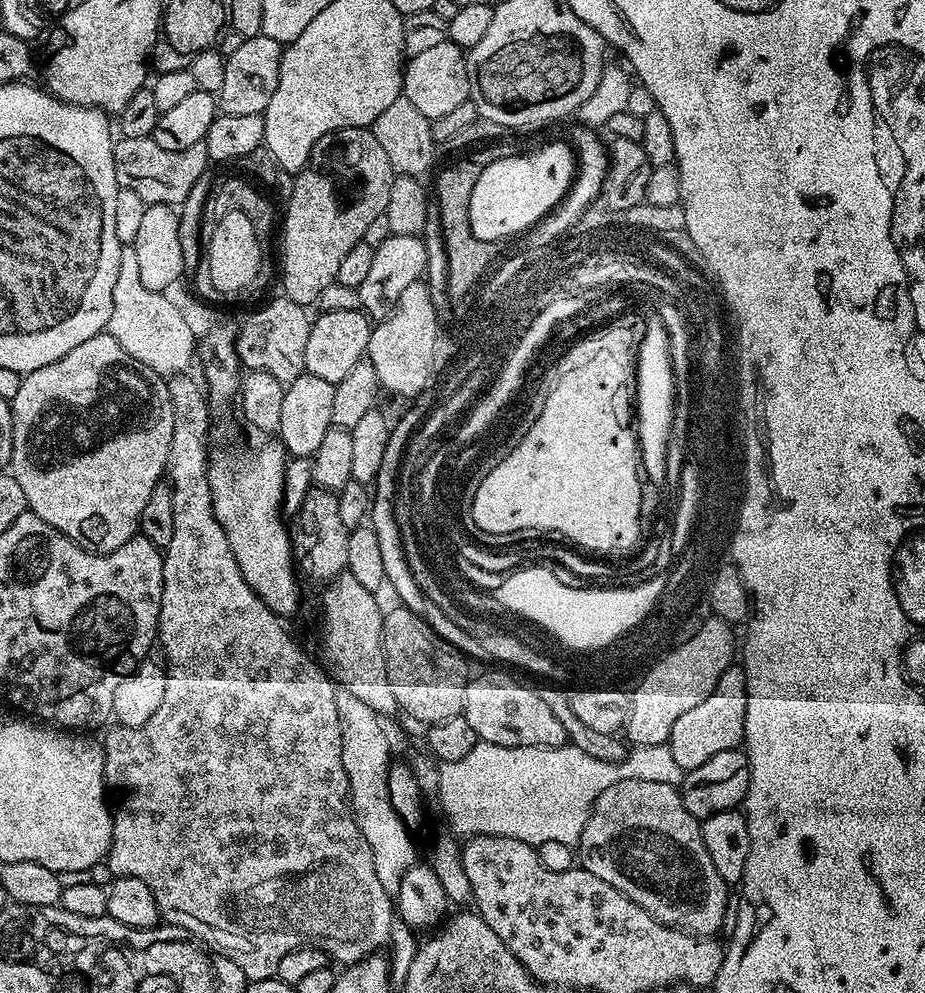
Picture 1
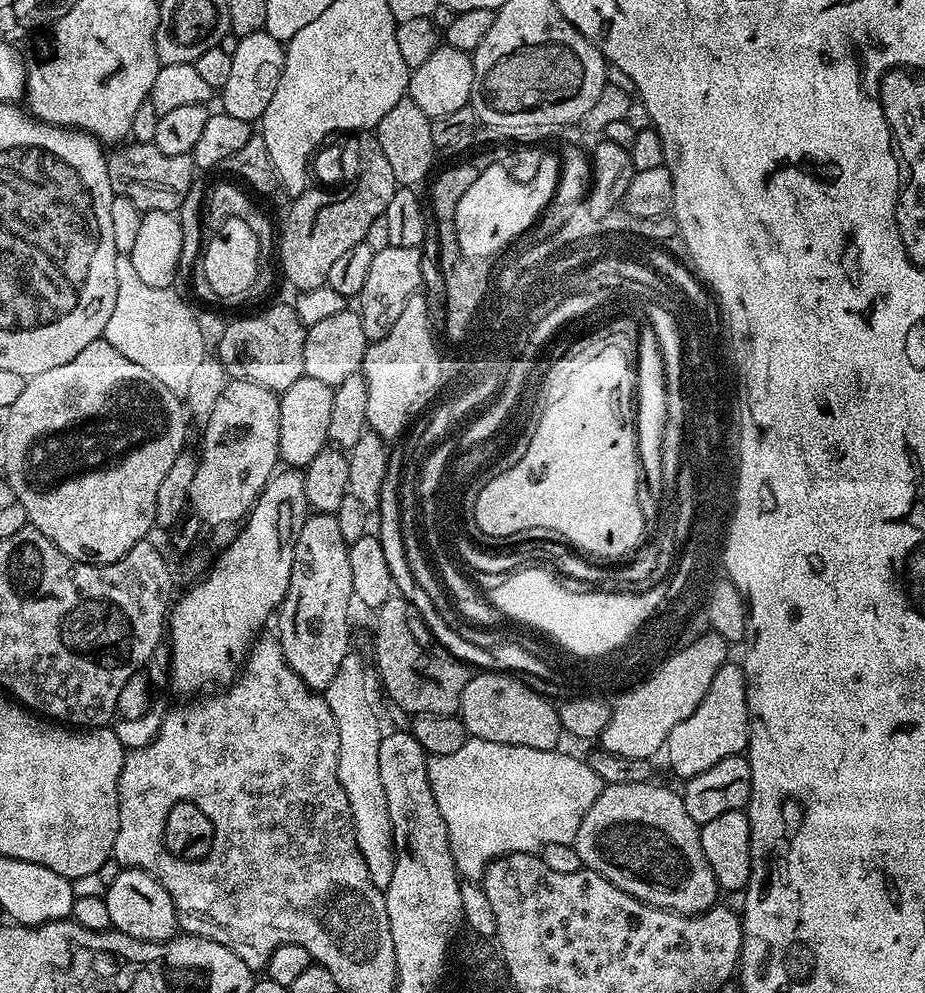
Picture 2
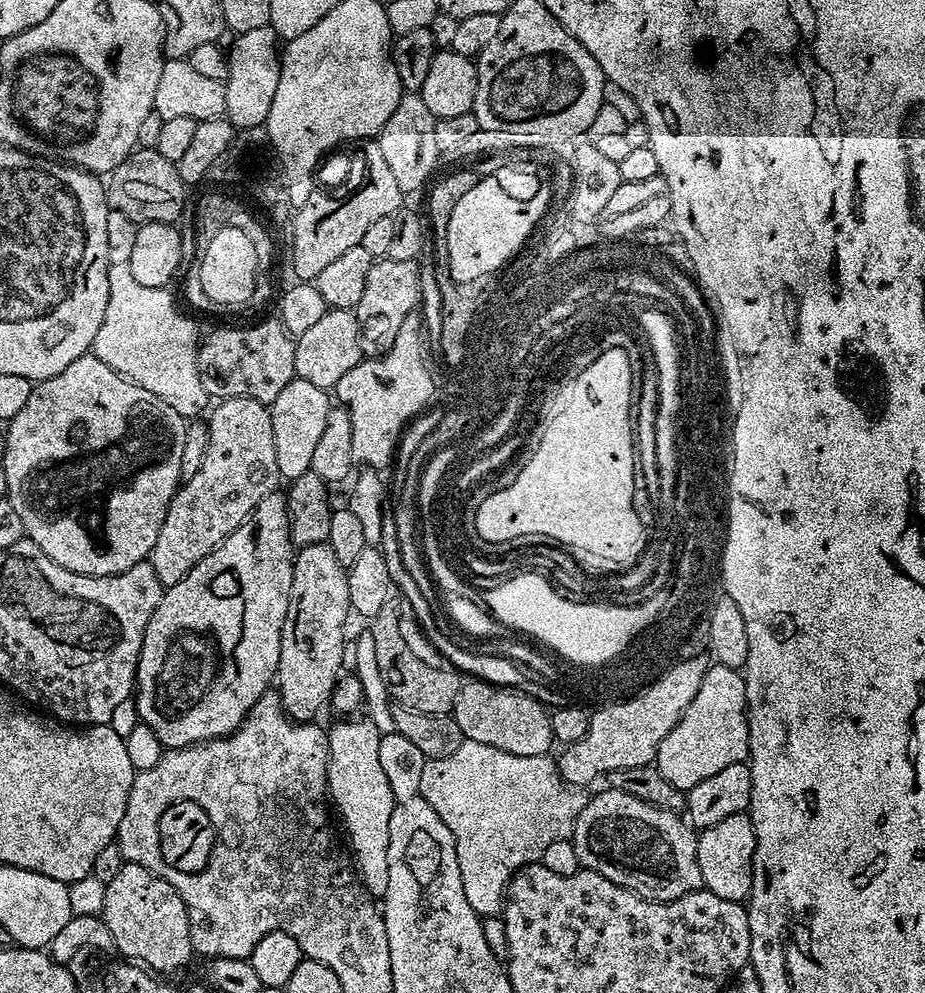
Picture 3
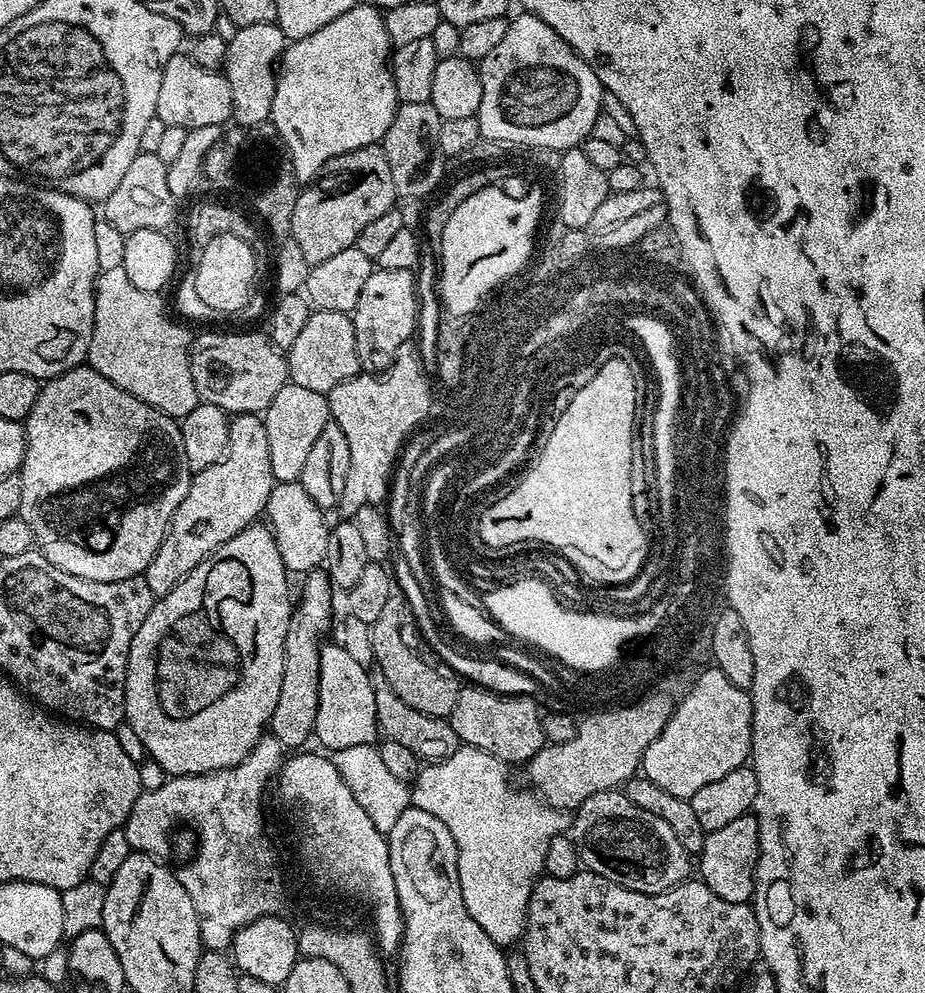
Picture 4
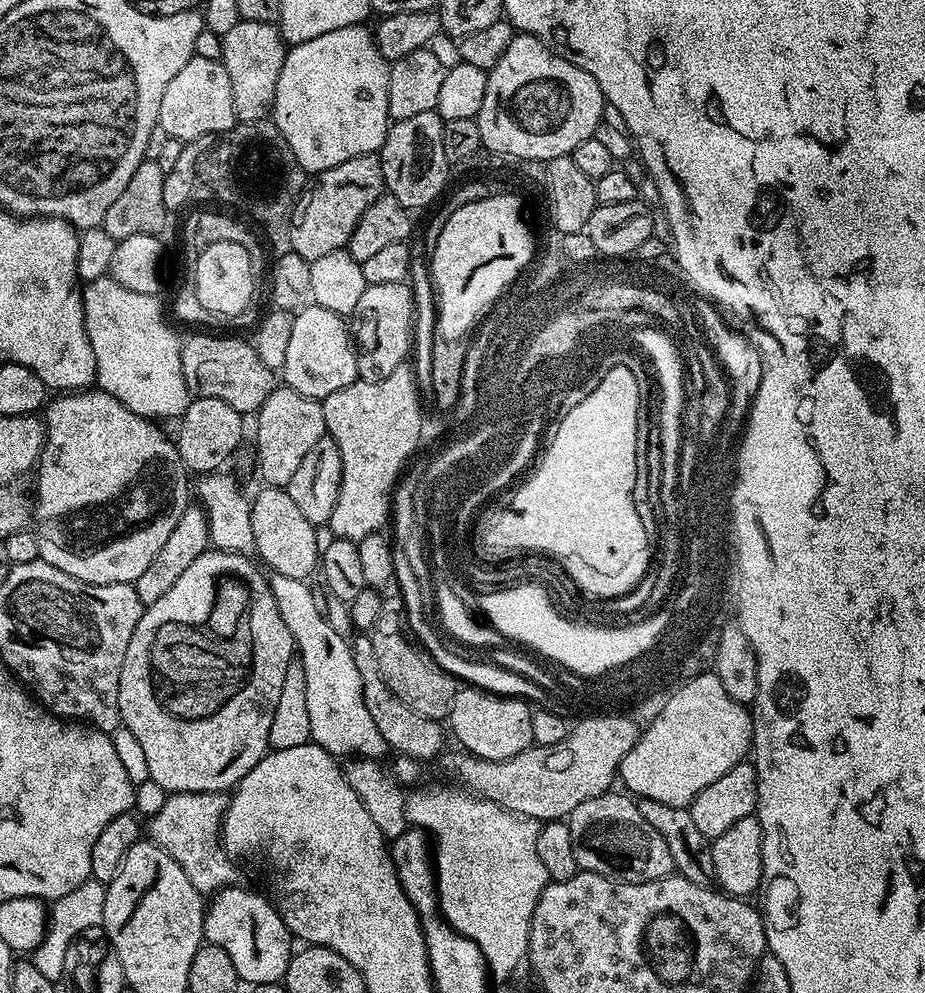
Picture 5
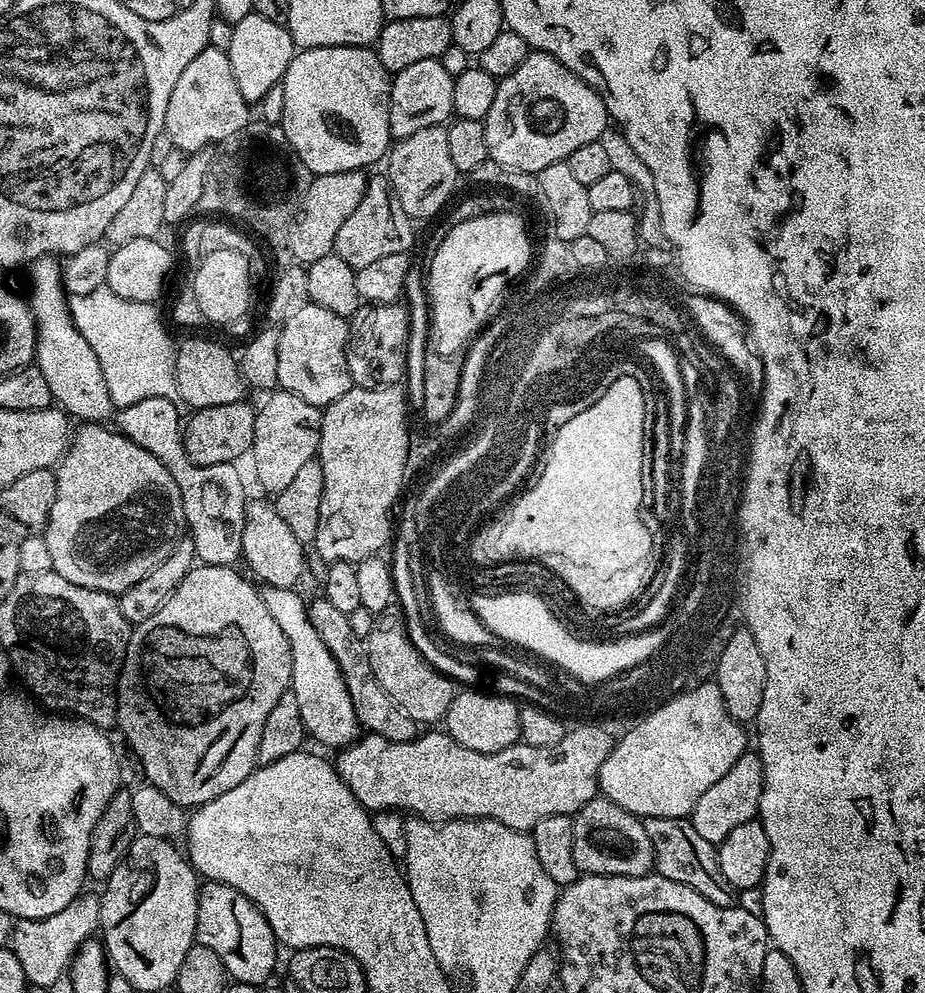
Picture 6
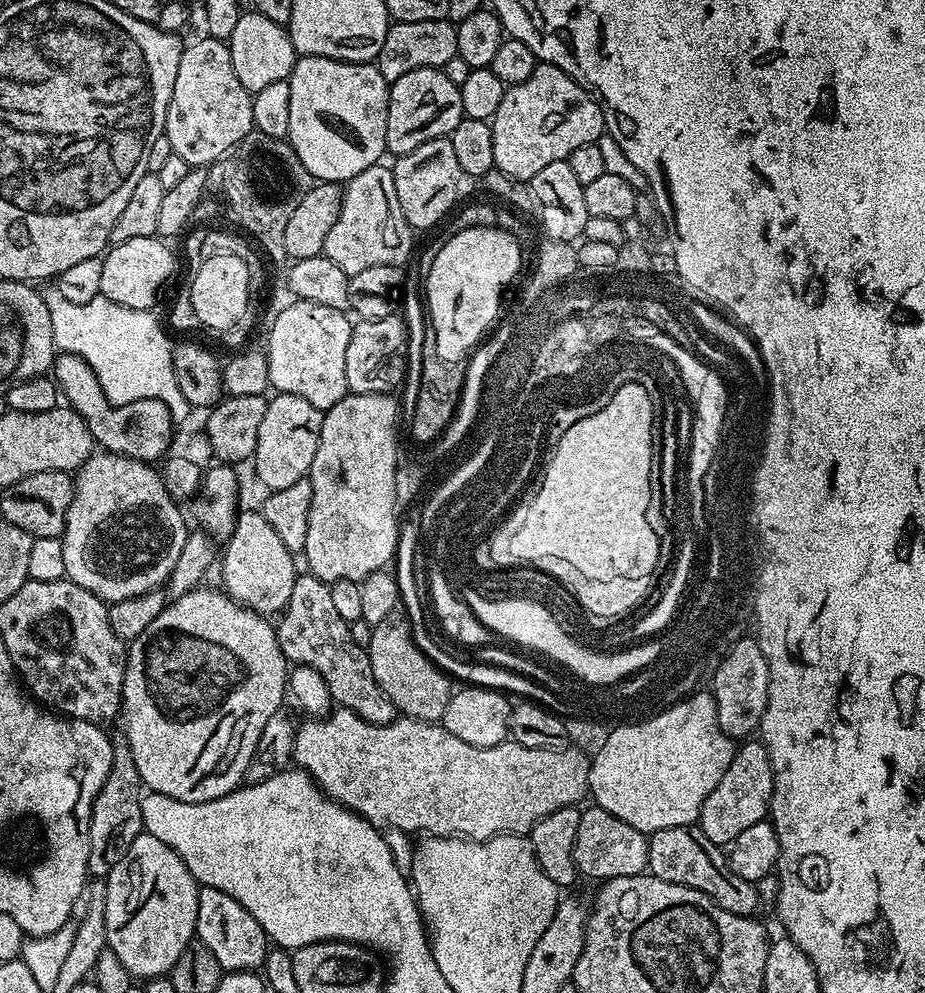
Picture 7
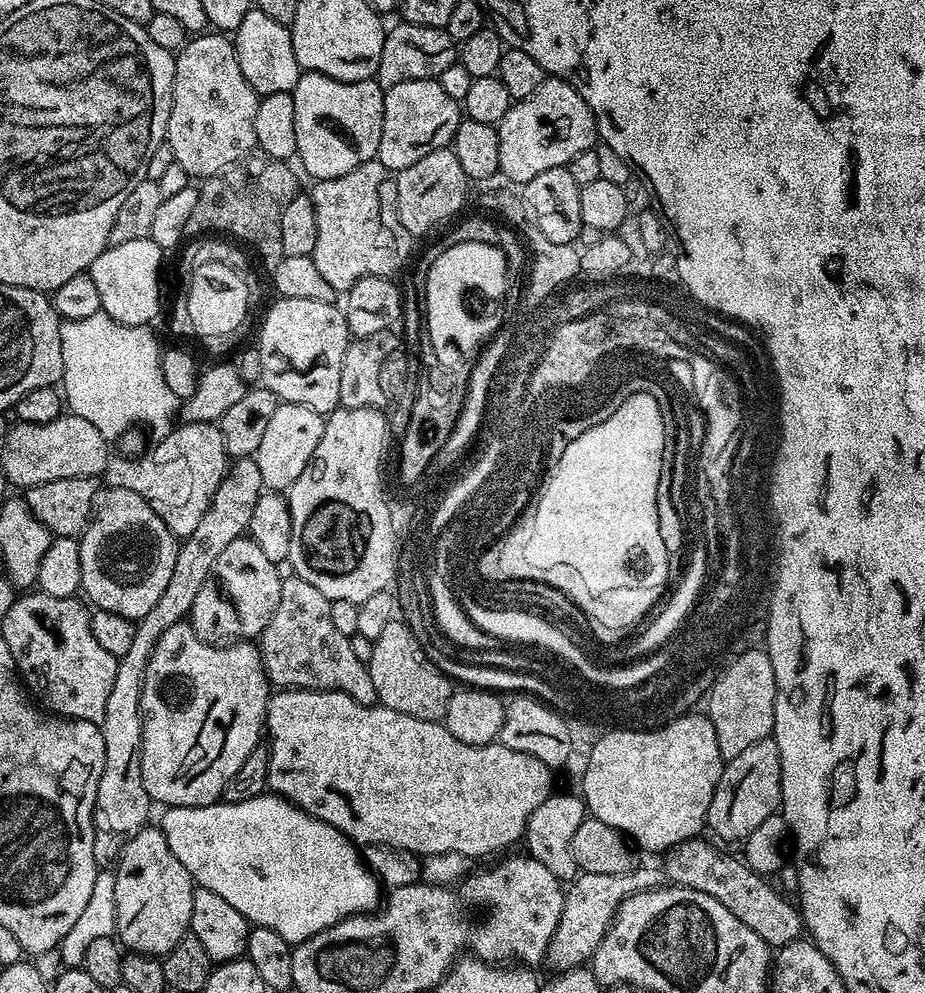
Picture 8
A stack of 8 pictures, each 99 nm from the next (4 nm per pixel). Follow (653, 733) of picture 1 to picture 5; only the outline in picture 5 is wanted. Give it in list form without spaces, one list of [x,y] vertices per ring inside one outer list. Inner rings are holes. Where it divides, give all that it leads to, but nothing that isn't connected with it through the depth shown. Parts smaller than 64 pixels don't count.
[[[588,720],[588,725],[575,726],[574,730],[569,731],[567,738],[562,742],[554,746],[533,746],[522,750],[522,754],[514,754],[514,758],[483,760],[477,756],[469,756],[463,750],[456,750],[448,760],[448,772],[456,779],[453,781],[457,785],[506,810],[517,812],[520,816],[528,816],[532,820],[541,822],[564,820],[574,810],[574,806],[582,806],[582,802],[600,796],[613,787],[620,771],[622,758],[630,754],[638,737],[636,728],[631,728],[628,721]]]

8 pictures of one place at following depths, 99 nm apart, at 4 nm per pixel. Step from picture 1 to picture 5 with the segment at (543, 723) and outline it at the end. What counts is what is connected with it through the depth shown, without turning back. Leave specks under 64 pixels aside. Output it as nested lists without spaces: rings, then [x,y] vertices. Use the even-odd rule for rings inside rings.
[[[464,686],[454,694],[452,709],[446,720],[451,735],[453,732],[460,743],[457,745],[469,756],[483,760],[505,760],[533,747],[533,730],[530,727],[532,714],[529,701],[523,698],[501,696],[498,692],[487,692],[484,688]]]

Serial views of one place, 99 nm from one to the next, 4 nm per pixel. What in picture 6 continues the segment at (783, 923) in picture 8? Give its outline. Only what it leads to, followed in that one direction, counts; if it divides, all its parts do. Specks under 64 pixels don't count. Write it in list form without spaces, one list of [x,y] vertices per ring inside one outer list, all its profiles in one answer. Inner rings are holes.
[[[647,818],[644,820],[646,834],[650,834],[652,847],[652,863],[655,871],[661,876],[670,878],[670,882],[682,882],[682,886],[690,886],[690,890],[698,890],[702,898],[714,902],[718,906],[733,907],[737,903],[737,893],[726,882],[722,870],[718,866],[716,848],[701,838],[698,830],[694,830],[688,818]]]

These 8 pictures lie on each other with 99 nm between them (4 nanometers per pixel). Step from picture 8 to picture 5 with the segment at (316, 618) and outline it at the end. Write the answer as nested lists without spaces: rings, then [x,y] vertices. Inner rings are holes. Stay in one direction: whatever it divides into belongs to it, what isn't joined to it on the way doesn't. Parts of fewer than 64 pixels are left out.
[[[360,634],[357,636],[360,637],[351,641],[354,666],[358,666],[358,674],[362,674],[362,690],[364,691],[366,710],[370,710],[370,718],[374,718],[374,726],[378,726],[378,734],[382,734],[382,738],[388,743],[389,749],[393,753],[421,762],[434,759],[444,748],[445,725],[441,721],[431,720],[410,710],[410,706],[406,706],[406,702],[402,702],[402,698],[394,695],[390,686],[386,686],[386,682],[378,670],[378,658],[374,655],[371,635]]]

